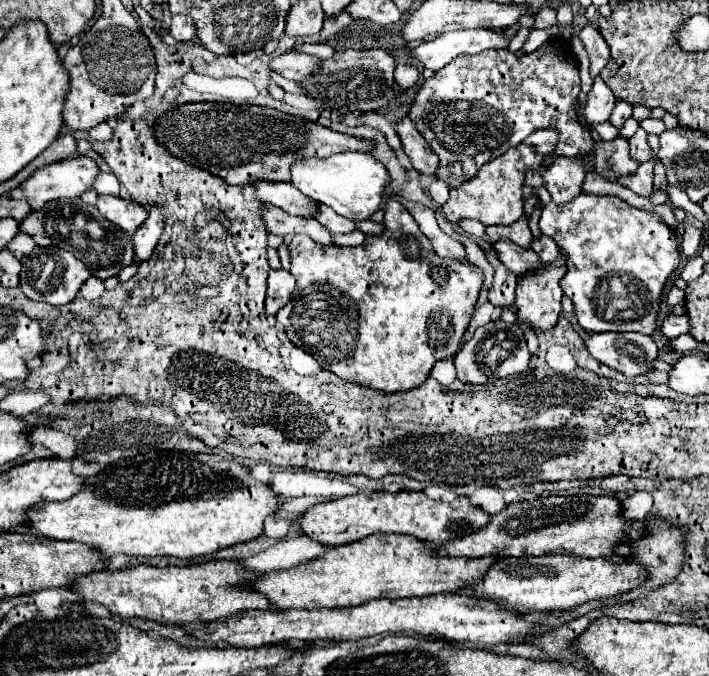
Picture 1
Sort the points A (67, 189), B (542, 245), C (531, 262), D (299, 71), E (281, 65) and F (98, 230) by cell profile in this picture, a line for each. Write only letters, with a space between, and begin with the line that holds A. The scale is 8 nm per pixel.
A
B
C
D E
F

